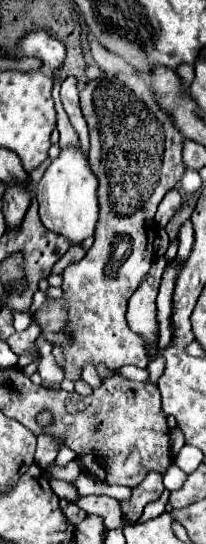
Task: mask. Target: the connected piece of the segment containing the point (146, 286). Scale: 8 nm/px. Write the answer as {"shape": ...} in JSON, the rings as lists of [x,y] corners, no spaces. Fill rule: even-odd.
{"shape":[[[157,257],[147,273],[147,277],[141,281],[137,291],[129,299],[129,309],[127,309],[127,321],[131,329],[147,339],[147,351],[153,357],[157,353],[157,307],[155,307],[155,297],[159,291],[161,275],[167,267],[165,257]]]}

